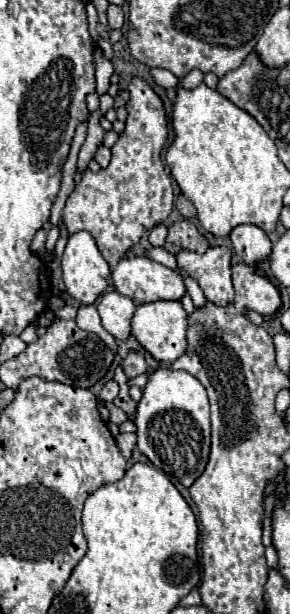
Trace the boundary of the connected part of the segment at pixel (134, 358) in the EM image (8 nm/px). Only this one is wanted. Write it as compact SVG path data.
M129 352L129 356L123 360L123 370L129 378L135 378L147 370L147 364L143 360L143 354L139 352Z

